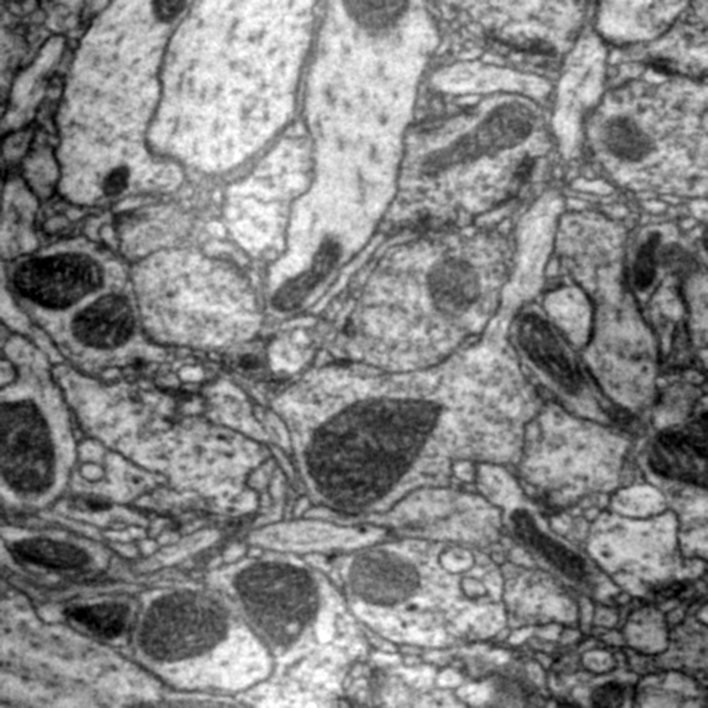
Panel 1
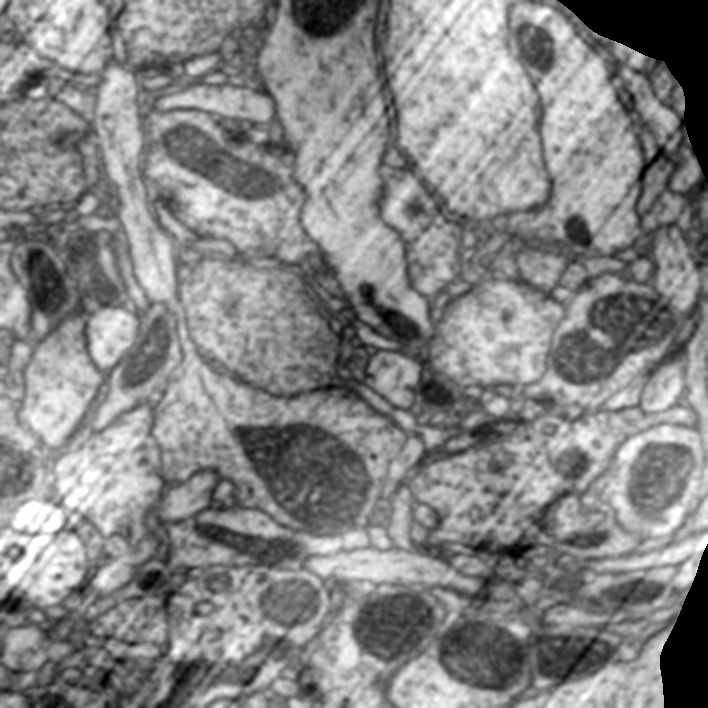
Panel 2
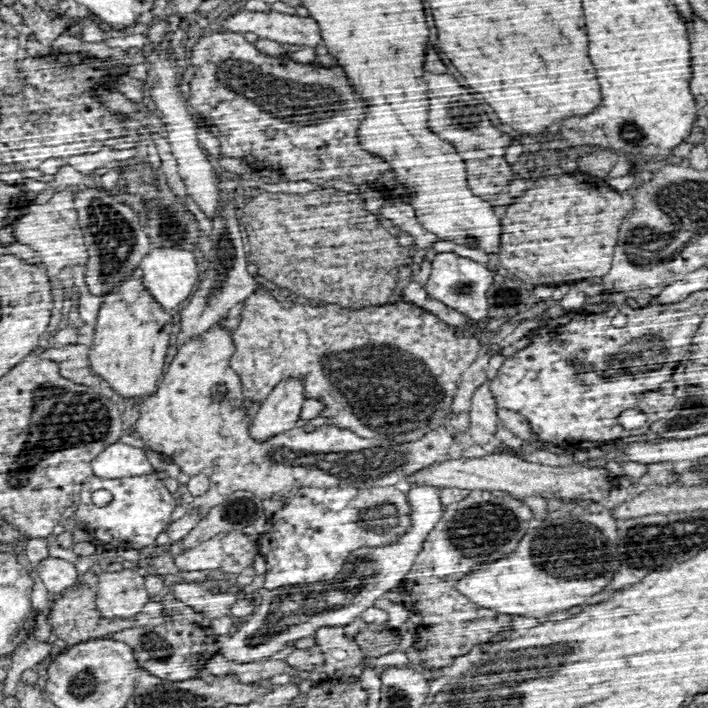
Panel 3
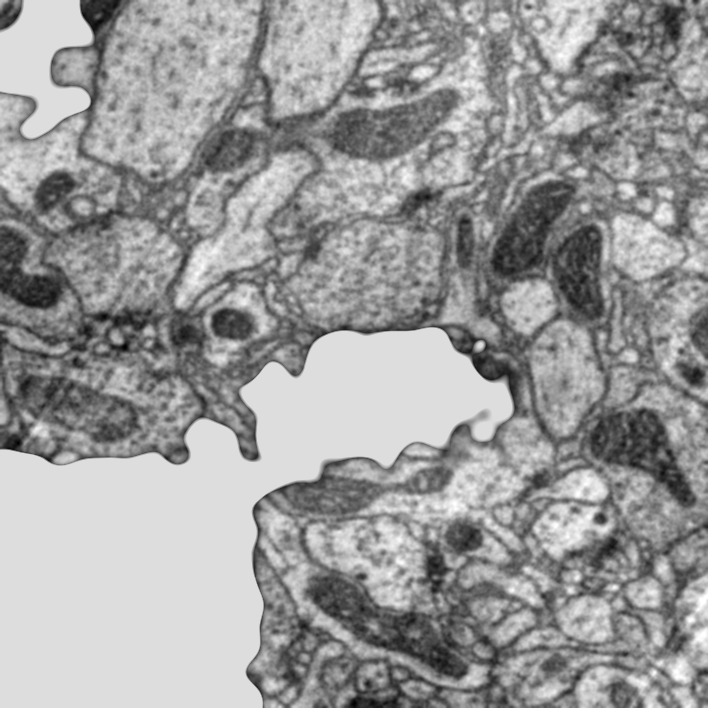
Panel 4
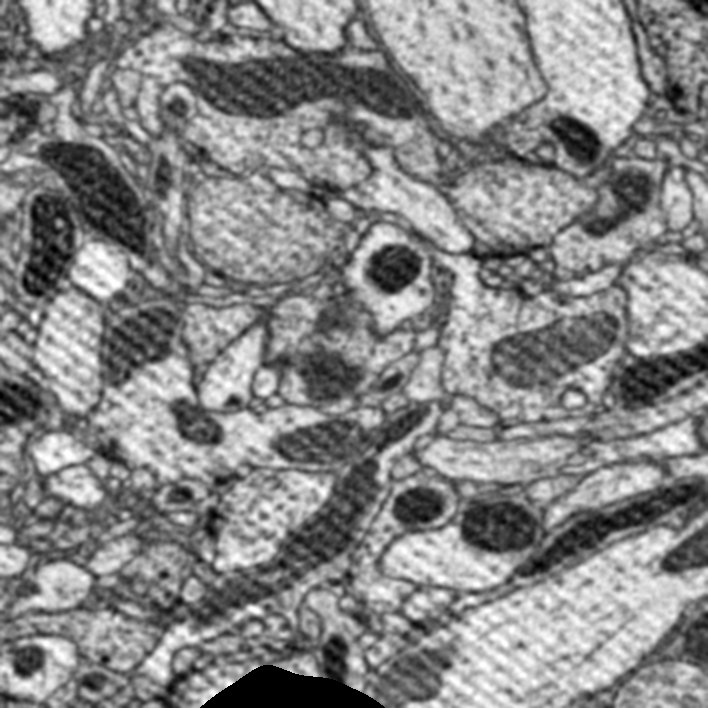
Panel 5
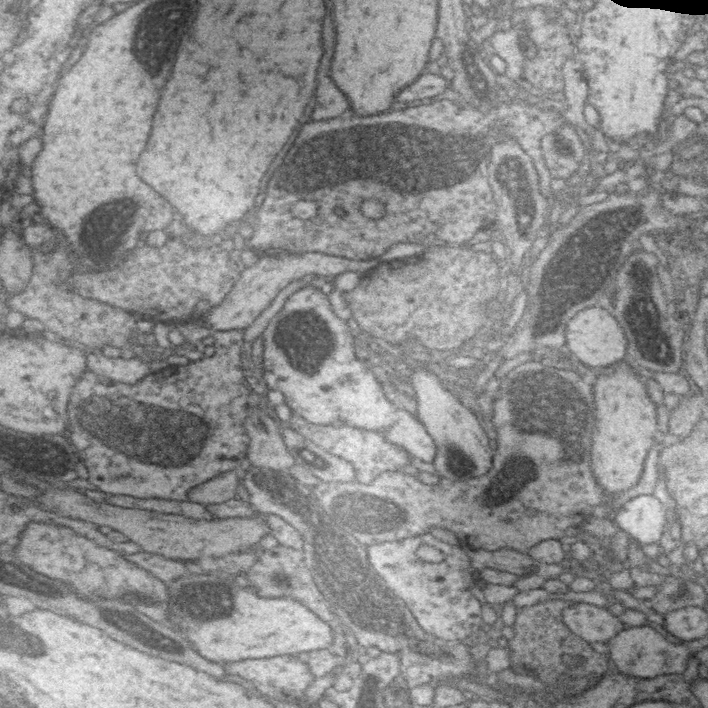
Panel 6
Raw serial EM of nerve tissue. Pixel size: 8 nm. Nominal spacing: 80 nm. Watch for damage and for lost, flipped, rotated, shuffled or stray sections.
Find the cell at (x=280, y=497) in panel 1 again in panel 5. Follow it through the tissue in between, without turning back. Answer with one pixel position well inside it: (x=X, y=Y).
(x=425, y=383)

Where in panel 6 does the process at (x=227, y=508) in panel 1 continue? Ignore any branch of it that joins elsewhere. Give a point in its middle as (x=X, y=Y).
(x=182, y=426)

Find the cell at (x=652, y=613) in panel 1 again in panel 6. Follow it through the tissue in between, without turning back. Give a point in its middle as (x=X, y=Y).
(x=641, y=651)

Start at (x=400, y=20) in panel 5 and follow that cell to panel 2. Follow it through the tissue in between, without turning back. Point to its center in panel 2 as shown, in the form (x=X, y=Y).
(x=466, y=113)

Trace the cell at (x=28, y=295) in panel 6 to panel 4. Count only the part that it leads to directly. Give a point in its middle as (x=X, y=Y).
(x=10, y=282)

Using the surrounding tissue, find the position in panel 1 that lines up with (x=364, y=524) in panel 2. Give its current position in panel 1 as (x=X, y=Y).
(x=311, y=495)

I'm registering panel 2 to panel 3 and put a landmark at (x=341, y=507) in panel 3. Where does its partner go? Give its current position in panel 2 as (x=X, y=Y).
(x=254, y=587)

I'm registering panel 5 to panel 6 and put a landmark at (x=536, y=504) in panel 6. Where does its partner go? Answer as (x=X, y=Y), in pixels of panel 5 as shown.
(x=161, y=438)

